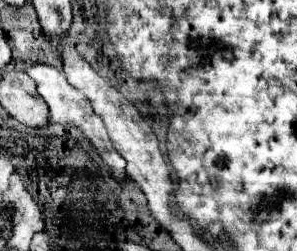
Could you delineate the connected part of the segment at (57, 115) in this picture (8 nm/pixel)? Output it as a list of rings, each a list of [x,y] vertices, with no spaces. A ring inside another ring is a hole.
[[[35,63],[35,65],[31,65],[31,67],[27,69],[27,75],[37,83],[39,95],[41,95],[41,97],[45,99],[45,103],[49,105],[49,119],[51,119],[51,123],[75,125],[75,127],[81,131],[81,135],[91,143],[91,147],[99,153],[99,157],[105,161],[105,165],[107,165],[107,169],[109,169],[109,175],[123,183],[123,181],[127,179],[127,175],[125,175],[125,159],[119,157],[119,153],[111,147],[107,129],[105,129],[101,117],[99,117],[99,115],[93,111],[93,107],[89,105],[89,99],[87,99],[81,91],[73,89],[73,87],[67,83],[63,71],[57,71],[57,69],[51,67],[51,65]]]

